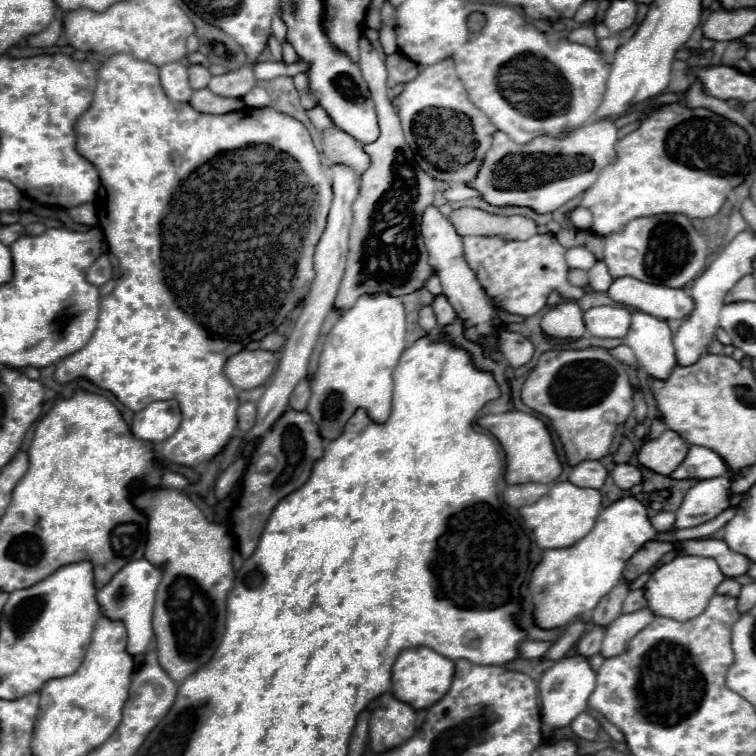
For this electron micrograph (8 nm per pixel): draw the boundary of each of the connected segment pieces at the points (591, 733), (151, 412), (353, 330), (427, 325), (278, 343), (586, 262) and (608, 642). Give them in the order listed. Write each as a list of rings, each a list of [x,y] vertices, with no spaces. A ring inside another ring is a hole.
[[[582,712],[580,716],[576,716],[576,718],[572,720],[570,728],[574,730],[574,734],[576,734],[578,738],[594,740],[594,738],[596,738],[596,734],[598,734],[600,724],[598,724],[598,720],[596,720],[594,716],[590,716],[588,712]]]
[[[176,400],[150,402],[144,410],[136,412],[130,428],[140,440],[152,440],[156,444],[170,438],[180,426],[180,408]]]
[[[376,292],[376,294],[362,294],[354,306],[350,306],[340,320],[334,324],[334,328],[328,332],[324,340],[324,348],[320,354],[318,370],[314,374],[312,382],[312,398],[306,406],[306,412],[312,416],[314,422],[318,422],[320,434],[328,440],[338,438],[340,430],[344,428],[344,422],[354,414],[356,408],[366,408],[368,416],[374,422],[384,422],[390,414],[390,402],[392,402],[392,366],[400,360],[400,354],[406,346],[406,314],[404,304],[398,296],[392,296],[388,292]]]
[[[430,306],[420,308],[418,324],[420,324],[420,328],[422,328],[424,332],[432,332],[432,330],[438,326],[438,324],[436,324],[436,316],[434,316],[434,312],[432,312],[432,308],[430,308]]]
[[[272,332],[272,334],[268,334],[268,338],[262,338],[260,340],[260,348],[262,350],[272,350],[272,352],[276,352],[276,350],[280,350],[284,346],[284,338],[280,336],[280,334],[276,334],[276,332]]]
[[[578,246],[578,248],[570,248],[566,252],[566,260],[570,268],[580,268],[580,270],[590,270],[596,264],[596,258],[590,250]]]
[[[640,608],[636,612],[630,614],[620,614],[610,626],[608,626],[608,634],[602,642],[602,656],[612,658],[616,654],[620,654],[620,650],[624,650],[624,646],[628,646],[628,642],[644,628],[648,626],[652,620],[656,618],[656,614],[650,608]]]

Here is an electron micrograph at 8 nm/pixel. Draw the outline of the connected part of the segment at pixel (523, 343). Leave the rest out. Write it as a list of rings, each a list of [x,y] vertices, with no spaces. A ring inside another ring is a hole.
[[[502,330],[500,338],[502,338],[502,354],[512,368],[518,368],[530,362],[534,354],[534,344],[530,340],[522,338],[522,334],[508,332],[508,330]]]

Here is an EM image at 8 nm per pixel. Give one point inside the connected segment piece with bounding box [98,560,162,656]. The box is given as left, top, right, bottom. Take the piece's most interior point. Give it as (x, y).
(129, 597)

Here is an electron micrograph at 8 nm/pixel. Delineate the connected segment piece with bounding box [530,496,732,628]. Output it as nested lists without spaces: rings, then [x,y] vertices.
[[[634,496],[620,498],[606,506],[600,516],[596,526],[576,544],[568,548],[556,548],[556,550],[544,550],[542,562],[534,568],[532,572],[532,582],[530,582],[530,594],[536,602],[534,618],[540,628],[558,628],[566,626],[570,620],[576,616],[590,612],[616,582],[622,578],[622,570],[626,562],[650,540],[666,540],[666,542],[684,542],[684,540],[700,540],[708,538],[714,534],[718,528],[722,528],[728,518],[732,518],[732,508],[724,510],[718,514],[714,520],[700,524],[696,528],[686,528],[686,530],[668,530],[668,532],[658,532],[648,520],[648,510],[646,506],[636,500]]]

